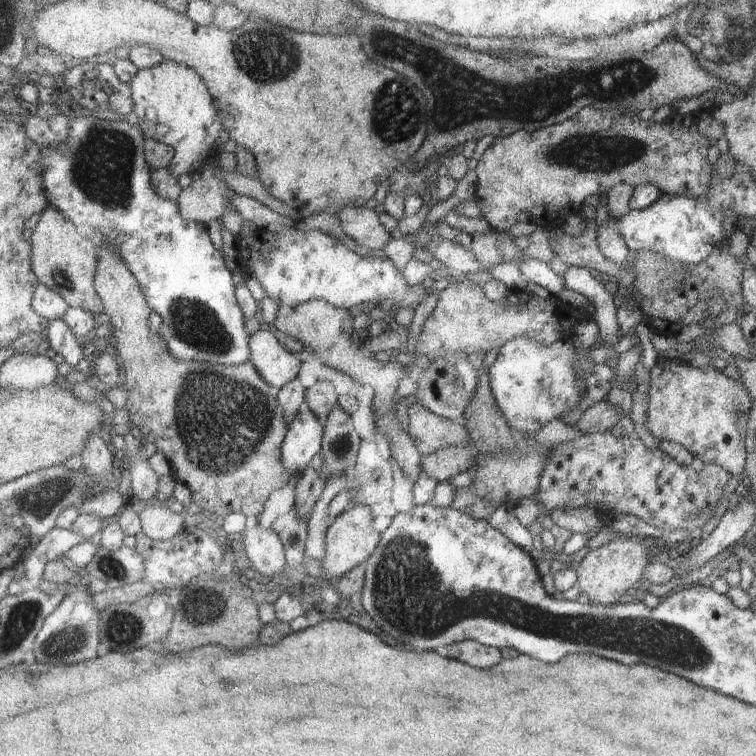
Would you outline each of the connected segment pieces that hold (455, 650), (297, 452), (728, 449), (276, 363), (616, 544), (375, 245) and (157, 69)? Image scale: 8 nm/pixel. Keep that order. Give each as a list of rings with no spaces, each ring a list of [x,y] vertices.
[[[474,640],[447,646],[441,652],[445,652],[447,656],[453,656],[457,660],[463,660],[471,666],[477,666],[477,668],[493,668],[503,660],[503,654],[499,648],[487,646]]]
[[[303,408],[289,421],[286,440],[282,444],[285,466],[296,478],[303,475],[315,454],[322,452],[325,426],[310,409]]]
[[[658,360],[648,373],[647,407],[645,408],[645,428],[658,442],[669,440],[681,444],[689,454],[696,456],[703,464],[713,464],[724,468],[736,482],[743,473],[744,460],[750,446],[745,441],[746,424],[752,407],[747,390],[741,379],[730,379],[712,365],[695,367],[679,360]]]
[[[269,327],[251,336],[250,349],[250,361],[273,388],[280,390],[299,376],[302,360],[283,348]]]
[[[631,534],[617,535],[608,543],[596,549],[591,549],[579,565],[575,566],[578,574],[578,586],[581,593],[585,593],[590,602],[609,606],[617,603],[619,596],[627,592],[644,574],[643,568],[647,564],[647,549]]]
[[[345,207],[339,214],[343,230],[371,253],[384,249],[393,240],[380,221],[380,213],[370,207]]]
[[[169,60],[140,69],[129,85],[135,102],[134,112],[145,138],[164,142],[175,149],[174,159],[168,166],[172,175],[177,178],[191,175],[205,162],[206,150],[218,146],[219,132],[224,128],[206,82],[194,68]]]

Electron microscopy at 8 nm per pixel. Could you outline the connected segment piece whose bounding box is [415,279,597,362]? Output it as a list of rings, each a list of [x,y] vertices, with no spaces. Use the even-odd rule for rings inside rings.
[[[450,279],[448,287],[439,292],[434,311],[421,327],[415,349],[432,362],[457,351],[468,355],[477,354],[481,358],[487,350],[500,349],[504,344],[519,337],[527,337],[551,346],[570,338],[575,322],[594,319],[597,310],[592,303],[589,307],[593,308],[593,312],[581,310],[575,313],[557,296],[541,299],[526,290],[514,291],[512,296],[493,302],[476,283]]]

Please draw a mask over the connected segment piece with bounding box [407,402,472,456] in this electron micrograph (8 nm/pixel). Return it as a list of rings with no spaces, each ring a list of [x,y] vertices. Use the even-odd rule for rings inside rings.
[[[423,403],[410,406],[408,431],[413,435],[423,456],[430,455],[451,445],[469,448],[472,436],[462,423],[440,417]]]

